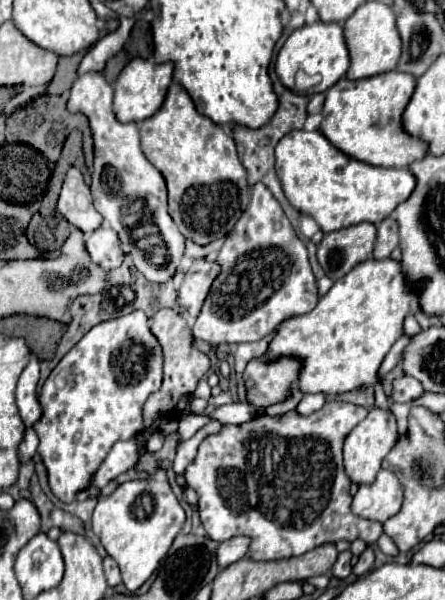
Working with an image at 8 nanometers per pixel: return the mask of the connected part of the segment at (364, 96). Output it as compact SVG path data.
M387 71L359 81L349 81L343 77L325 93L319 131L333 147L351 159L379 167L409 167L413 161L427 155L427 143L407 135L401 127L401 115L413 91L415 77L401 71Z

